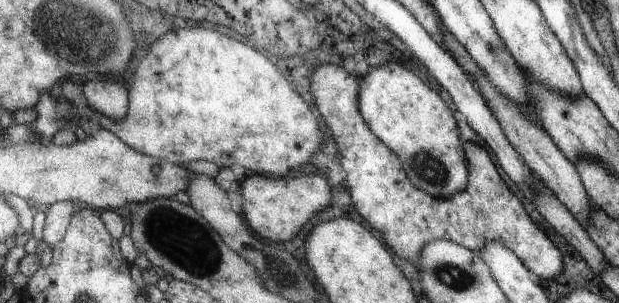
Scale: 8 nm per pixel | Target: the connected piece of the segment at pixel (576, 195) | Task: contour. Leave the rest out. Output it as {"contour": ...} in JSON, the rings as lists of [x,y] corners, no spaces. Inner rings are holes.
{"contour":[[[440,23],[440,28],[442,29],[442,44],[445,49],[449,51],[452,55],[452,58],[462,67],[462,69],[471,77],[473,85],[477,86],[481,97],[484,99],[486,106],[490,109],[490,112],[493,114],[493,117],[498,121],[500,128],[503,130],[507,141],[513,146],[513,149],[520,155],[522,160],[528,169],[538,176],[539,180],[542,180],[544,187],[553,194],[568,210],[569,213],[572,213],[572,216],[582,225],[588,223],[590,219],[590,212],[592,211],[592,205],[590,204],[590,197],[586,191],[586,188],[583,187],[581,175],[577,168],[563,155],[562,151],[559,151],[559,148],[554,143],[554,140],[550,138],[550,135],[547,135],[547,132],[539,124],[535,124],[526,118],[522,113],[522,108],[516,108],[514,104],[510,101],[507,101],[507,98],[504,98],[495,88],[494,85],[490,82],[490,79],[485,75],[485,72],[482,69],[479,69],[476,61],[470,56],[470,53],[467,53],[466,48],[462,46],[456,40],[451,33],[449,33],[445,28],[442,27]]]}

